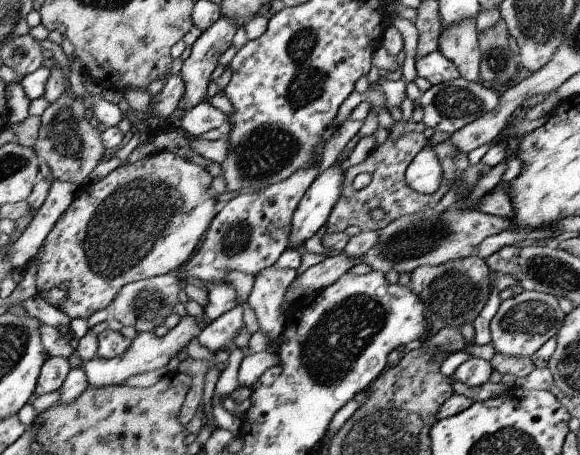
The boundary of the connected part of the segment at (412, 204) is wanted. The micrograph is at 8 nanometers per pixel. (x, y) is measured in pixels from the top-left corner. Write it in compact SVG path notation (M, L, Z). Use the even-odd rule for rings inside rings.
M412 131L401 135L396 141L387 139L381 145L377 147L375 145L373 151L359 164L354 166L345 165L345 169L342 171L344 184L339 199L335 202L334 208L328 217L326 223L328 227L327 232L344 232L347 227L357 225L358 215L367 215L366 231L378 231L393 220L399 219L399 217L435 207L457 178L455 155L459 149L456 149L456 145L453 145L453 142L449 139L436 145L434 151L440 161L443 172L441 183L432 194L419 193L412 187L409 187L409 184L406 182L406 169L417 153L427 145L427 142L428 138L423 133ZM359 173L369 173L371 175L371 182L361 190L353 187L353 179ZM377 207L381 207L385 211L385 215L379 220L371 218L371 211L377 209Z

